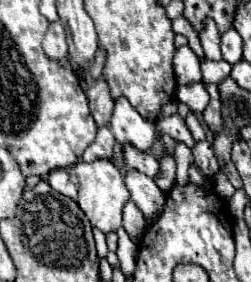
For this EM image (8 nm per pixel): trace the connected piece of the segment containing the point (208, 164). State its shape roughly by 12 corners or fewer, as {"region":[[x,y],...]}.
{"region":[[198,142],[194,162],[206,176],[220,170],[210,142]]}

